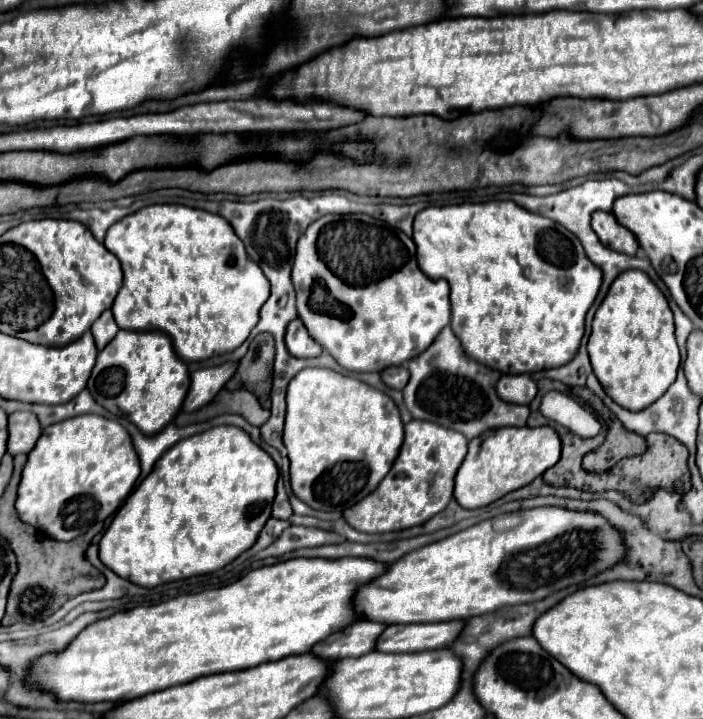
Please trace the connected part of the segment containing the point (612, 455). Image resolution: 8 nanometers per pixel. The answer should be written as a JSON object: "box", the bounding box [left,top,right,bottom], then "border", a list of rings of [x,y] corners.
{"box":[573,388,647,472],"border":[[[573,388],[573,394],[583,398],[595,412],[599,412],[599,416],[605,422],[609,422],[605,442],[597,450],[583,456],[583,468],[585,470],[605,472],[605,470],[613,468],[619,460],[623,460],[627,456],[643,454],[647,450],[647,440],[635,432],[625,430],[623,424],[619,424],[619,420],[615,418],[615,414],[611,410],[607,410],[605,404],[589,388]]]}

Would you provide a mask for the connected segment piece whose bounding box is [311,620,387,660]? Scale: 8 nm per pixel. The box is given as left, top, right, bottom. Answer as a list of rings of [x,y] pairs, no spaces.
[[[361,620],[341,632],[331,634],[321,644],[315,644],[311,652],[319,658],[331,658],[331,660],[365,656],[371,650],[375,650],[375,644],[385,628],[387,628],[385,624],[379,624],[373,620]]]

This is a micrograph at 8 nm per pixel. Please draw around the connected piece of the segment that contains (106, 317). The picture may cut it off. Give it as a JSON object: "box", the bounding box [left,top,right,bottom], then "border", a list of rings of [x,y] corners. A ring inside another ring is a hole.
{"box":[91,310,119,350],"border":[[[105,310],[97,320],[95,324],[91,326],[91,334],[95,336],[95,344],[99,350],[103,350],[107,346],[109,340],[113,340],[113,336],[119,332],[119,326],[113,318],[113,312],[111,310]]]}

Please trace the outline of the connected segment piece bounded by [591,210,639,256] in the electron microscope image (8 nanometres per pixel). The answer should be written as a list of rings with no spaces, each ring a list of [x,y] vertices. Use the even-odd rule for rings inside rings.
[[[597,210],[593,212],[593,220],[591,220],[591,228],[595,230],[595,234],[599,236],[599,240],[611,248],[611,250],[617,250],[617,252],[623,252],[623,254],[637,254],[639,250],[639,244],[635,240],[635,236],[623,228],[615,216],[611,212],[603,212],[603,210]]]

